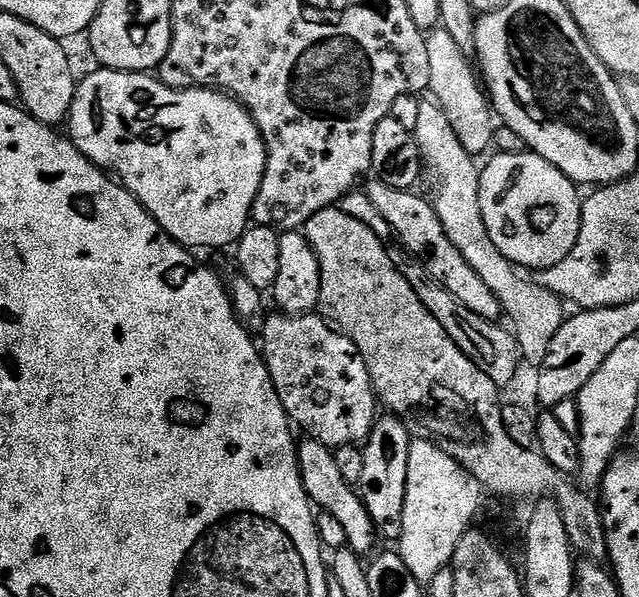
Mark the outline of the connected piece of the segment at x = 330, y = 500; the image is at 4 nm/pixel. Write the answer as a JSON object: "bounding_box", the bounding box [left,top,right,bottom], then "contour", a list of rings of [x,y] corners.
{"bounding_box":[298,438,376,558],"contour":[[[306,438],[303,441],[298,444],[298,469],[311,505],[315,509],[332,514],[332,518],[340,521],[340,526],[344,526],[347,548],[354,551],[360,558],[369,557],[375,551],[376,533],[372,518],[364,502],[358,497],[355,485],[344,482],[340,469],[336,467],[334,453],[328,446],[324,446],[319,440]]]}

